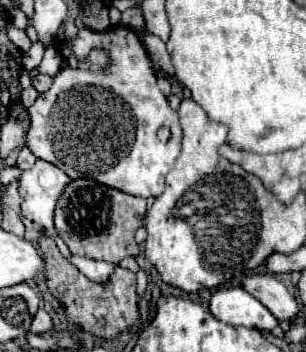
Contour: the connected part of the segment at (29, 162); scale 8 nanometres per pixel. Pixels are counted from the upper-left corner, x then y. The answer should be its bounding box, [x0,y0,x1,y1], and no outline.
[17,145,35,169]

